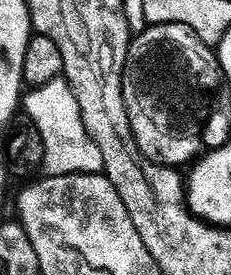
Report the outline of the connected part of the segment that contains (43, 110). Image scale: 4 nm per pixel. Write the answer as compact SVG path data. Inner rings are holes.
M64 77L47 80L47 84L26 89L23 94L23 110L29 113L28 121L43 140L41 164L44 173L49 173L49 176L102 173L103 156L99 156L99 148L95 148L87 128L83 128L79 104Z

